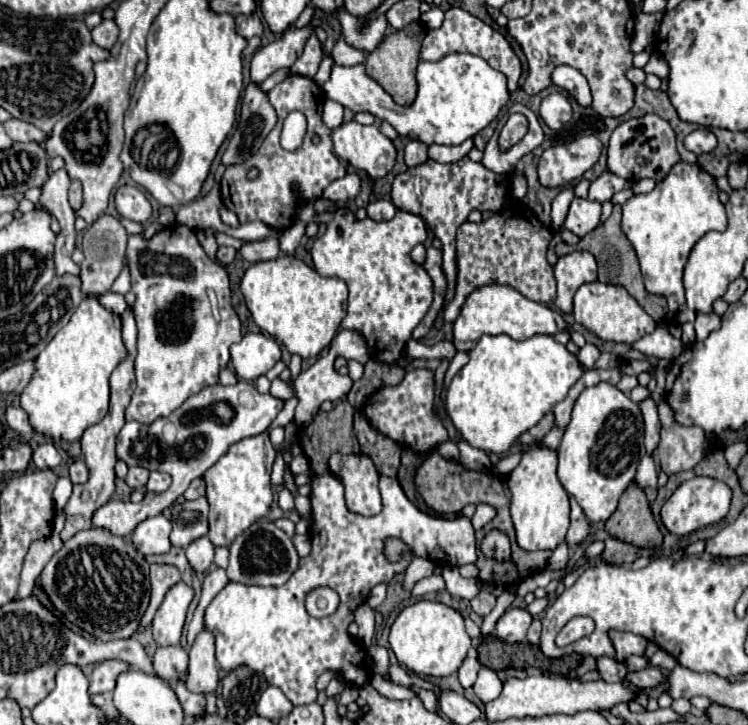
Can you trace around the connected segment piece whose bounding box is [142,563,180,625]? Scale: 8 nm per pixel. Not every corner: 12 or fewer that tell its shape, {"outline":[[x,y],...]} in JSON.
{"outline":[[150,565],[152,597],[142,625],[148,625],[166,591],[180,581],[174,565]]}

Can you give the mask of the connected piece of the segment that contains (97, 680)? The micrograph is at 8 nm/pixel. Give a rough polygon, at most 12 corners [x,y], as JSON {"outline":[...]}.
{"outline":[[102,661],[90,675],[90,693],[112,693],[122,661]]}

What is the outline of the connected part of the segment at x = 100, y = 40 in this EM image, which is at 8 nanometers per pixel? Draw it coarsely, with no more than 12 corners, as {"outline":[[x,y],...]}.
{"outline":[[114,21],[92,29],[92,39],[102,49],[112,49],[118,39]]}

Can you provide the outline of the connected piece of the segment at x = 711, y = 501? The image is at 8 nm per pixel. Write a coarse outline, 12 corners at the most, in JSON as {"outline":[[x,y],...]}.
{"outline":[[688,479],[662,507],[670,533],[688,535],[722,521],[730,487]]}

